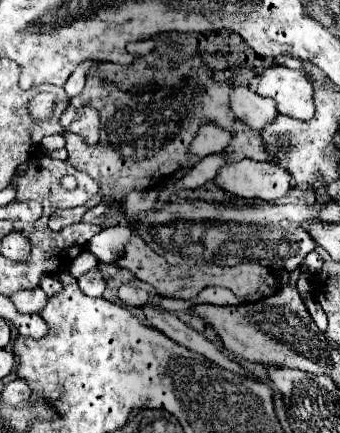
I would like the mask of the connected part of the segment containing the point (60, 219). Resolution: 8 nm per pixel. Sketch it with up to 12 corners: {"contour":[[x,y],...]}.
{"contour":[[90,203],[78,209],[58,209],[50,215],[50,229],[78,223]]}

